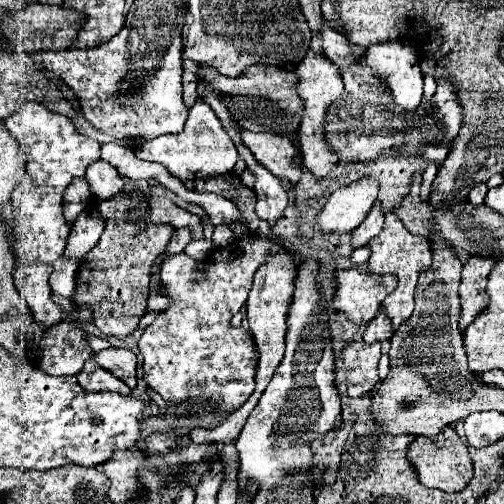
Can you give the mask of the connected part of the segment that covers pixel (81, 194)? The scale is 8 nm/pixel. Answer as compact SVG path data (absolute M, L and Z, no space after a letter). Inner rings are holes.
M74 179L64 195L64 217L72 223L84 209L92 205L92 195L86 179Z

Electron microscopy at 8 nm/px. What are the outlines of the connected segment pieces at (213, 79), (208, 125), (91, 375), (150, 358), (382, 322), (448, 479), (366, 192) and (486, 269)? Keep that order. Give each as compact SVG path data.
M252 65L242 77L224 77L216 69L200 67L198 75L204 79L204 83L216 87L224 99L224 105L232 111L232 117L240 121L242 129L248 131L270 131L278 135L296 135L302 121L304 101L300 99L296 85L298 75L292 69L286 67L274 67L274 65Z
M200 99L190 109L190 115L188 115L188 121L186 121L182 133L164 135L164 137L144 141L142 145L138 145L134 149L134 153L136 153L136 157L140 157L144 161L162 163L170 171L170 175L174 175L180 181L230 173L236 159L238 159L238 151L236 151L234 141L228 137L220 119L208 107L208 103L204 103Z
M93 357L87 360L84 369L76 375L78 383L86 389L86 391L118 391L122 395L128 395L132 389L122 383L120 379L116 379L109 371L100 367Z
M250 235L232 241L222 253L214 253L208 261L196 261L186 253L172 255L162 263L160 283L164 295L170 297L170 307L156 315L154 323L144 331L138 341L138 349L144 355L144 381L162 399L172 403L200 403L214 407L218 413L236 411L256 389L256 347L250 333L244 329L232 329L230 319L240 311L252 289L254 275L270 255L282 253L284 245L276 237Z
M380 311L380 315L366 327L366 331L364 331L364 341L366 341L366 343L390 341L392 335L394 335L392 321L390 321L388 315L384 315L384 311Z
M444 427L444 431L440 431L436 437L418 437L408 449L408 459L414 463L420 483L426 487L458 493L472 481L472 461L468 457L468 447L460 441L452 427Z
M362 177L356 183L336 189L326 207L318 215L318 225L324 233L350 233L354 231L370 213L378 197L378 181L372 177Z
M472 257L462 269L462 283L460 283L460 303L462 311L458 317L460 333L466 331L468 323L476 319L486 307L488 307L488 293L486 293L486 279L492 273L494 259L484 257Z

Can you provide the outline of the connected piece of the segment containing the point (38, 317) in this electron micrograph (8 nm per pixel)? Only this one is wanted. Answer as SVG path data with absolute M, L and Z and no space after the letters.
M16 261L16 269L14 269L14 285L28 303L34 321L44 329L58 325L64 319L62 307L52 299L52 289L48 285L50 273L52 267L26 265L20 261Z

